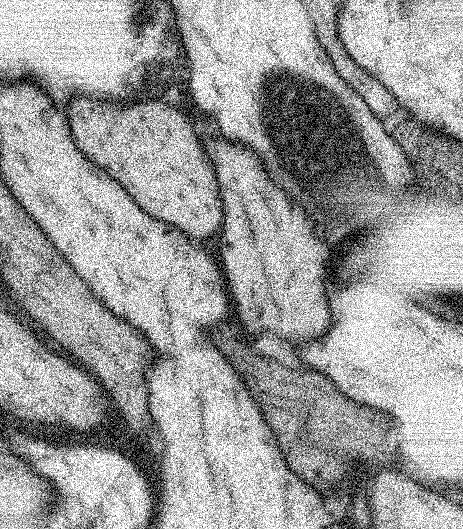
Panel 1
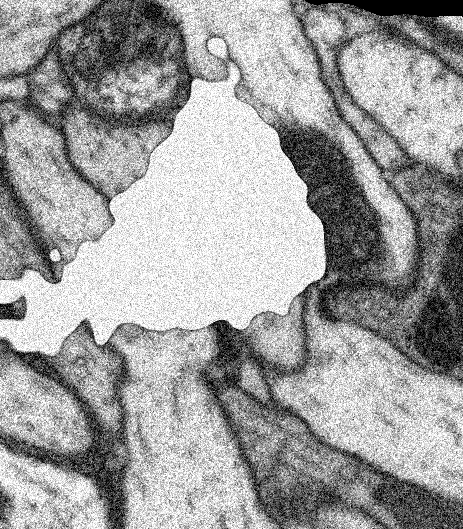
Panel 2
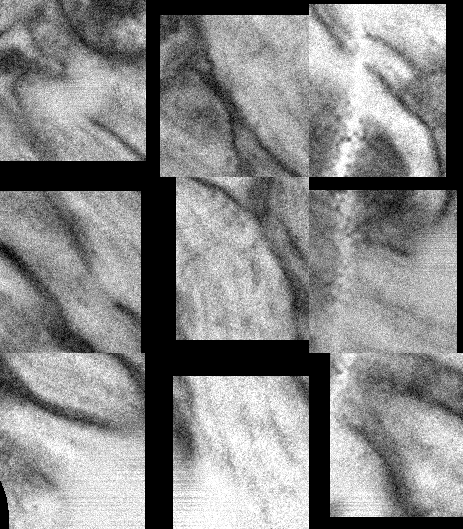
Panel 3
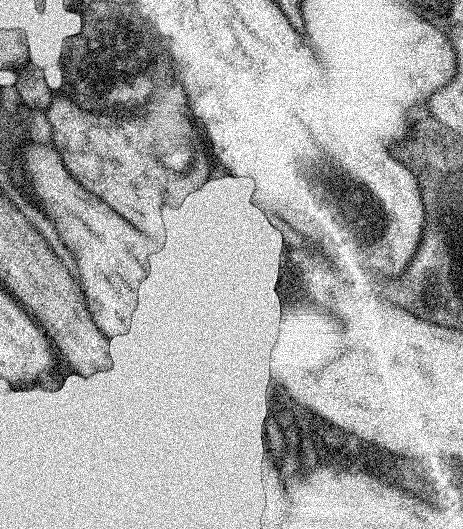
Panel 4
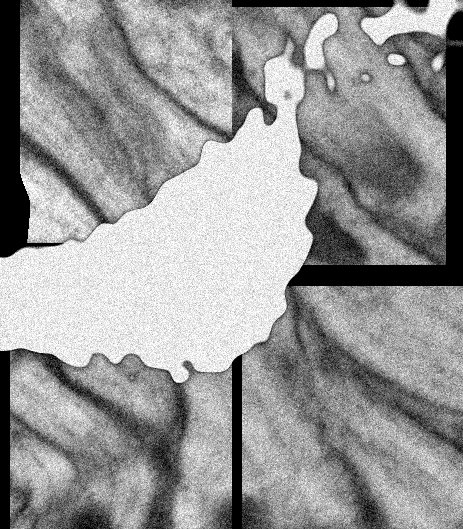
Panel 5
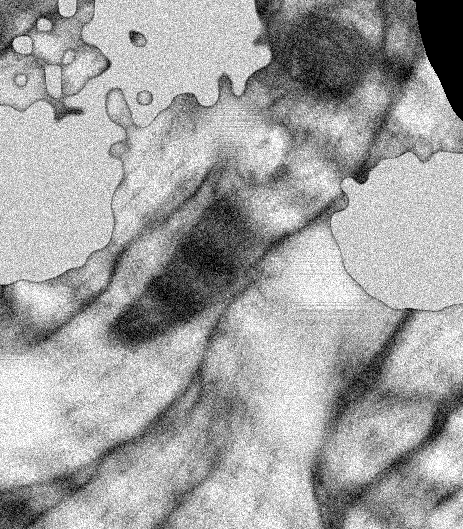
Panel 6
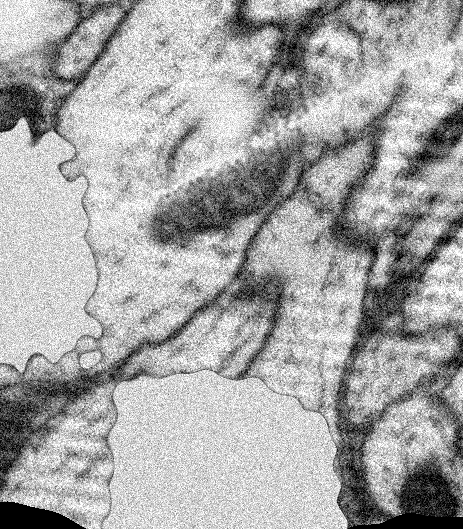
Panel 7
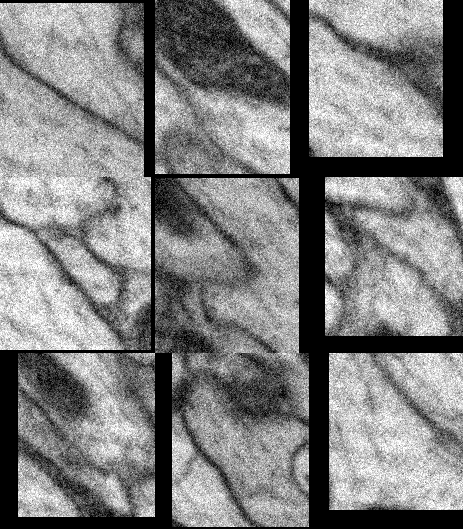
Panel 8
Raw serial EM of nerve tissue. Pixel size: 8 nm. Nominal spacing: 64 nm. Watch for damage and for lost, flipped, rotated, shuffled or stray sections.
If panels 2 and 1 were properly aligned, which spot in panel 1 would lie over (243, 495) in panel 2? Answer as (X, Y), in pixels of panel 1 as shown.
(272, 460)

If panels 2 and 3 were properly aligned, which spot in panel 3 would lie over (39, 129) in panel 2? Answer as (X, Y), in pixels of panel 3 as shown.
(50, 78)

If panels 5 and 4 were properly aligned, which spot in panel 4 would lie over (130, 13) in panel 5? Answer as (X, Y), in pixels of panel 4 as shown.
(61, 126)

